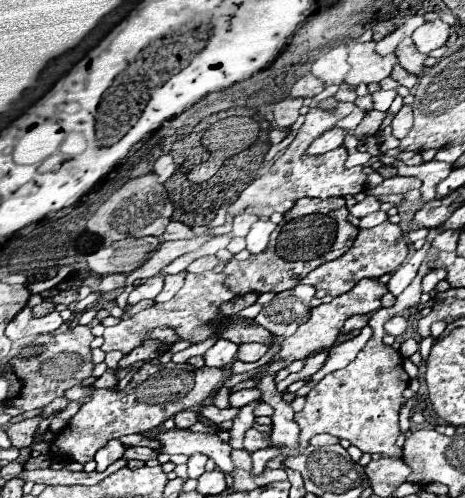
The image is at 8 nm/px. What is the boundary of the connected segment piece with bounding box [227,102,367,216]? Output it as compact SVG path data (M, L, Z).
M339 102L333 110L323 110L323 108L311 108L305 116L303 126L299 128L295 140L273 160L271 168L267 174L259 176L253 180L239 200L235 200L229 208L227 214L237 216L237 214L255 214L255 216L271 216L273 212L285 214L287 210L293 208L295 200L303 196L315 196L315 198L331 198L331 196L355 196L357 192L363 192L367 186L367 176L363 174L363 166L355 168L345 168L345 160L349 156L349 150L345 146L339 146L331 152L325 152L321 156L311 156L307 154L309 144L319 138L323 132L335 128L335 124L349 116L355 110L353 102Z

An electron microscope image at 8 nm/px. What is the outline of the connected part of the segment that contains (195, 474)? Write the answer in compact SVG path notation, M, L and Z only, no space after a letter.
M193 454L187 462L189 466L189 478L199 478L205 472L205 464L207 464L207 456L203 454Z

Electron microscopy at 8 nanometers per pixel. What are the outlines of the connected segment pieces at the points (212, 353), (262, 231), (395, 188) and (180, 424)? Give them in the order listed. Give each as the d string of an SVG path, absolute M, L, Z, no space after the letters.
M221 340L215 342L215 346L211 346L207 352L205 352L205 364L207 366L217 366L217 368L223 368L223 366L229 366L233 360L235 360L235 354L237 354L237 344L229 342L229 340Z
M257 220L257 222L251 226L249 234L245 236L245 240L247 240L247 250L249 250L251 254L263 252L263 250L267 248L269 234L271 234L273 230L275 230L275 224L273 224L271 220Z
M393 176L387 178L381 186L369 186L365 190L365 194L373 194L373 196L381 196L381 194L405 194L413 188L419 188L421 182L419 178L407 178L407 176Z
M185 410L185 412L179 412L173 420L175 420L177 428L189 428L189 426L193 426L197 422L197 412Z

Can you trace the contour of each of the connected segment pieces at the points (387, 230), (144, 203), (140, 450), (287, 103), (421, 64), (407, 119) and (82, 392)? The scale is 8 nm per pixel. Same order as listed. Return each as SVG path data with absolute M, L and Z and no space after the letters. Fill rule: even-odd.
M383 222L381 226L375 226L373 230L359 230L355 244L343 256L327 264L321 264L317 270L313 270L313 274L307 274L301 282L315 286L317 298L325 298L325 296L335 298L349 292L363 278L379 278L383 274L393 272L399 264L405 262L407 254L409 254L409 246L401 228L397 224Z
M147 174L129 180L115 194L111 194L111 198L89 218L87 230L101 236L105 244L113 244L127 236L161 236L169 224L165 222L165 214L173 214L167 190L157 182L157 174Z
M136 446L128 448L123 455L123 458L125 458L127 461L137 459L147 462L150 459L157 459L157 456L158 452L155 450L148 447Z
M285 98L275 104L275 124L279 128L291 128L291 124L299 118L299 110L303 106L303 98Z
M405 38L399 46L397 46L397 58L399 58L399 64L407 70L407 72L411 72L411 74L415 74L415 76L419 76L423 70L425 70L425 54L421 54L417 48L415 48L415 44L413 44L413 40L411 38Z
M403 106L403 108L395 114L395 118L393 118L393 122L391 122L393 136L395 136L395 138L405 138L405 134L407 134L411 128L413 128L413 110L411 110L411 106Z
M73 386L65 392L67 400L77 400L77 402L87 402L91 398L91 388L89 386Z

